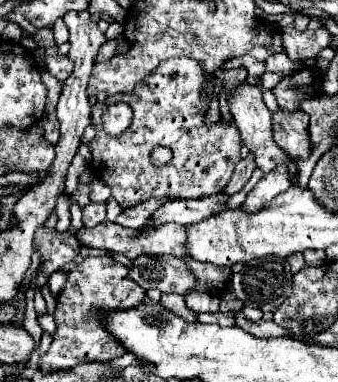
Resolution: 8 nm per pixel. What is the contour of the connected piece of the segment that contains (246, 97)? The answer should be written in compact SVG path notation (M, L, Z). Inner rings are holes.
M294 71L287 72L265 72L261 76L261 86L249 86L249 84L241 84L233 98L231 98L231 112L233 112L233 118L235 118L235 124L241 132L241 140L243 144L255 154L255 160L257 160L257 166L263 170L263 172L271 172L275 170L279 164L287 164L287 170L289 170L289 180L291 182L297 182L297 166L295 162L285 154L285 150L281 150L275 140L273 140L273 118L271 118L271 112L269 108L265 106L263 102L263 92L273 88L280 82L285 76L292 74Z

